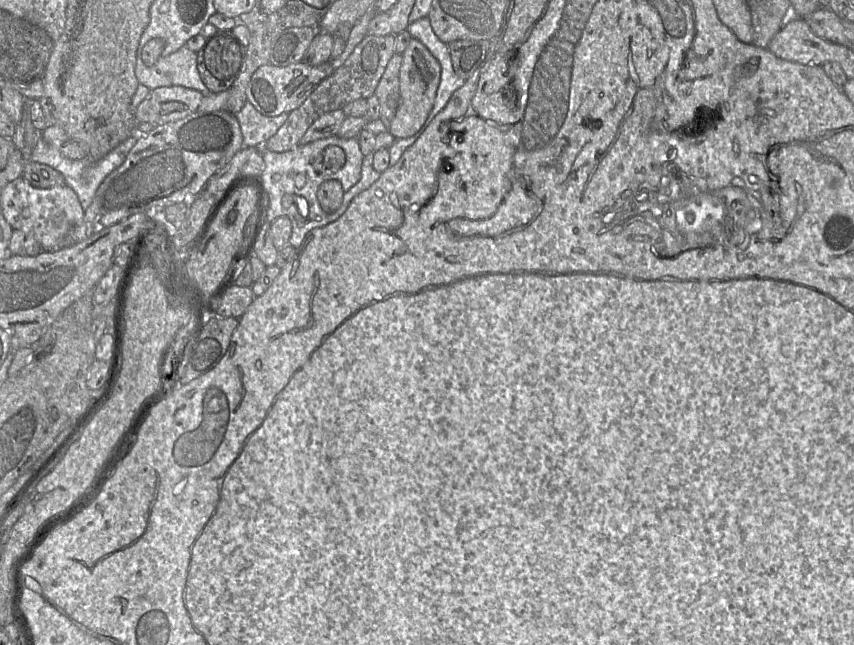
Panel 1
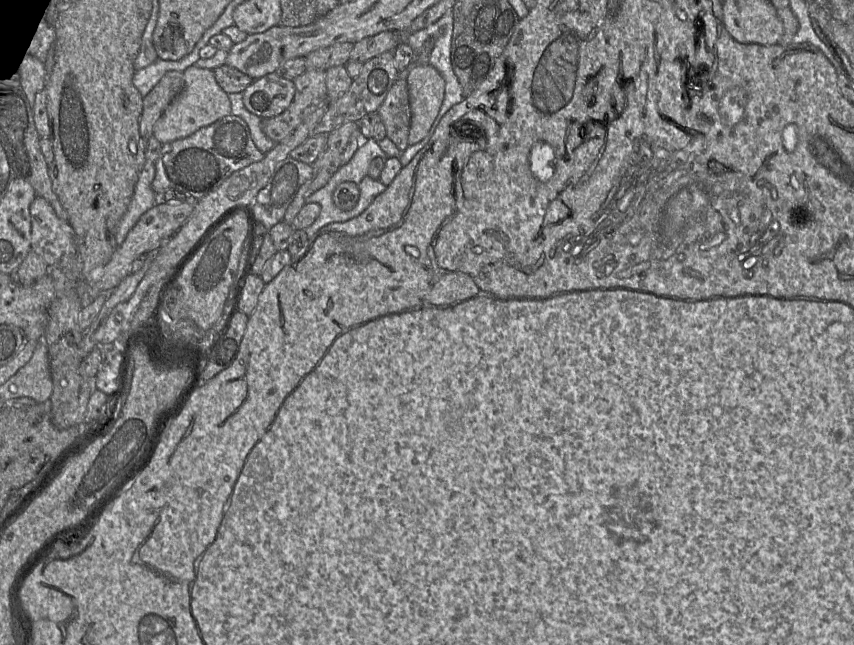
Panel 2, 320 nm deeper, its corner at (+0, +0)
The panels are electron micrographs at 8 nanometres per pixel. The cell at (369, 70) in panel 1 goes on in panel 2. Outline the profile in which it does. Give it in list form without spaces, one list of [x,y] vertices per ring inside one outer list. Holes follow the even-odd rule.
[[[393,51],[384,52],[363,63],[360,74],[353,79],[350,88],[337,100],[328,103],[327,109],[315,126],[312,135],[328,135],[346,122],[358,122],[366,114],[377,112],[398,79],[398,72]]]

